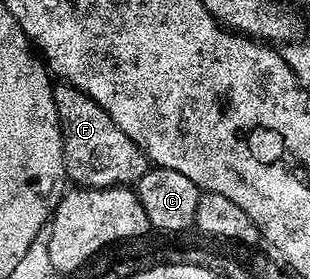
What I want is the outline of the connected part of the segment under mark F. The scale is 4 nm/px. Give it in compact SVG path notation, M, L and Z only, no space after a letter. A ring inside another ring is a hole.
M64 82L53 85L57 103L57 117L61 123L61 137L65 147L65 174L74 185L82 188L115 188L133 186L151 167L144 148L136 144L87 94Z

